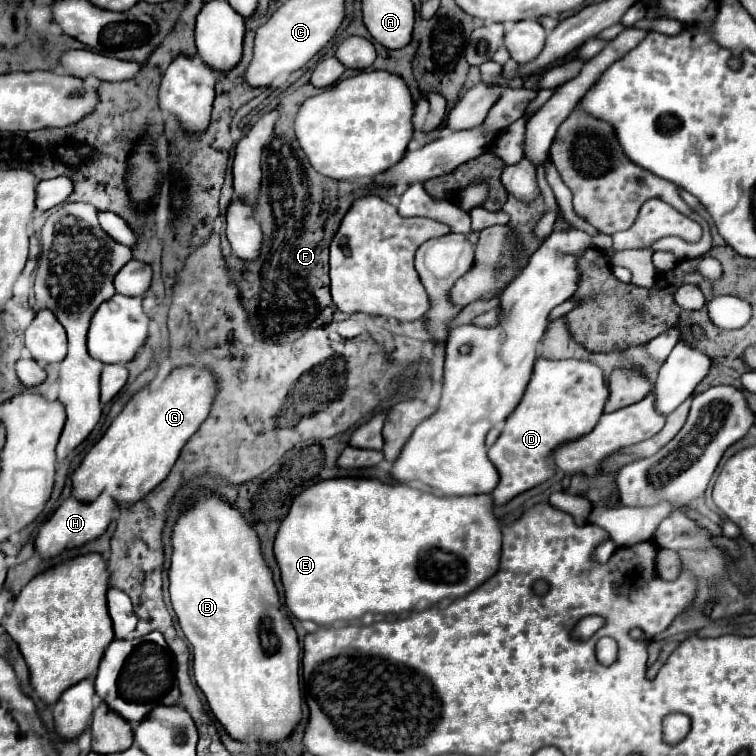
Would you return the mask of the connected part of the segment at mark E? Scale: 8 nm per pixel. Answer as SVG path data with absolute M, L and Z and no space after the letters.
M328 479L312 485L306 489L302 495L298 495L284 517L276 541L274 541L274 555L280 567L282 575L282 585L284 585L284 595L286 595L286 605L290 613L304 621L310 619L318 625L330 625L334 621L352 621L362 617L364 613L402 613L410 611L418 605L420 599L426 599L428 603L438 603L446 597L462 597L482 585L486 579L490 579L500 565L500 549L502 549L502 533L500 533L500 523L496 521L492 513L492 497L490 495L466 495L466 497L436 497L432 493L424 493L420 489L412 489L404 483L394 483L386 485L380 483L378 479Z

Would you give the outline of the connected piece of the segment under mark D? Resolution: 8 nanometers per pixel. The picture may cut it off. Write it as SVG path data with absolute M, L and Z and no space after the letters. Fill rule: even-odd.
M538 357L520 405L508 415L502 435L488 449L488 459L494 463L500 475L498 487L492 491L494 501L502 505L514 495L550 479L554 475L554 467L546 461L552 449L564 441L590 433L604 413L608 395L604 373L592 361L546 361L544 357Z

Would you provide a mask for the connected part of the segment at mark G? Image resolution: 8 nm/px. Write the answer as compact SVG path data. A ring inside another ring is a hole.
M206 367L174 369L164 379L160 389L150 391L148 387L144 387L142 391L138 391L126 403L122 413L112 421L112 425L102 435L102 439L84 455L82 463L74 469L74 473L72 473L72 497L76 497L78 501L92 503L102 493L108 493L120 509L128 509L130 505L140 501L140 497L146 497L146 493L150 493L170 473L174 461L178 459L180 449L194 435L194 431L200 427L200 423L206 419L210 405L214 401L214 395L216 395L216 379L214 379L212 371L208 371Z

